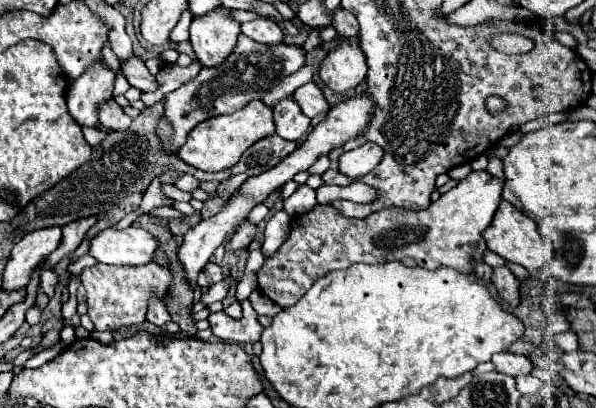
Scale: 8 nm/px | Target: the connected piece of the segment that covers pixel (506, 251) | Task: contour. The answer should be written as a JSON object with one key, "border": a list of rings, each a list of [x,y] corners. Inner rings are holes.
{"border":[[[504,199],[500,201],[500,207],[498,207],[494,219],[492,219],[492,225],[484,231],[484,241],[486,241],[486,245],[488,245],[490,251],[498,253],[506,261],[512,261],[512,263],[518,263],[518,265],[526,267],[528,271],[540,269],[552,257],[552,249],[540,237],[538,225],[528,215],[524,215],[520,209],[516,209],[512,203],[508,203]]]}

